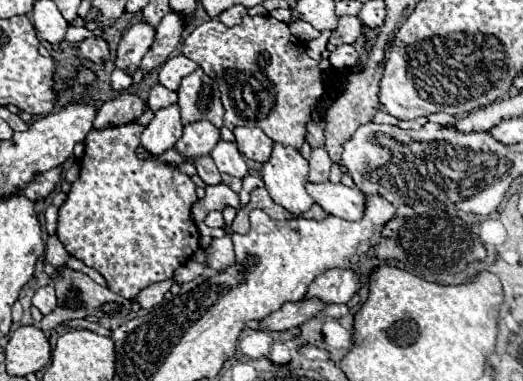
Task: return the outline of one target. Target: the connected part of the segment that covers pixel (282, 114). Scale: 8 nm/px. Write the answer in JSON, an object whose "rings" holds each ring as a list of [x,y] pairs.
{"rings":[[[244,16],[234,28],[226,28],[220,20],[208,20],[184,38],[182,54],[216,80],[228,130],[258,126],[274,142],[302,150],[306,124],[324,86],[318,62],[306,54],[304,42],[288,30],[288,24],[272,16]]]}

